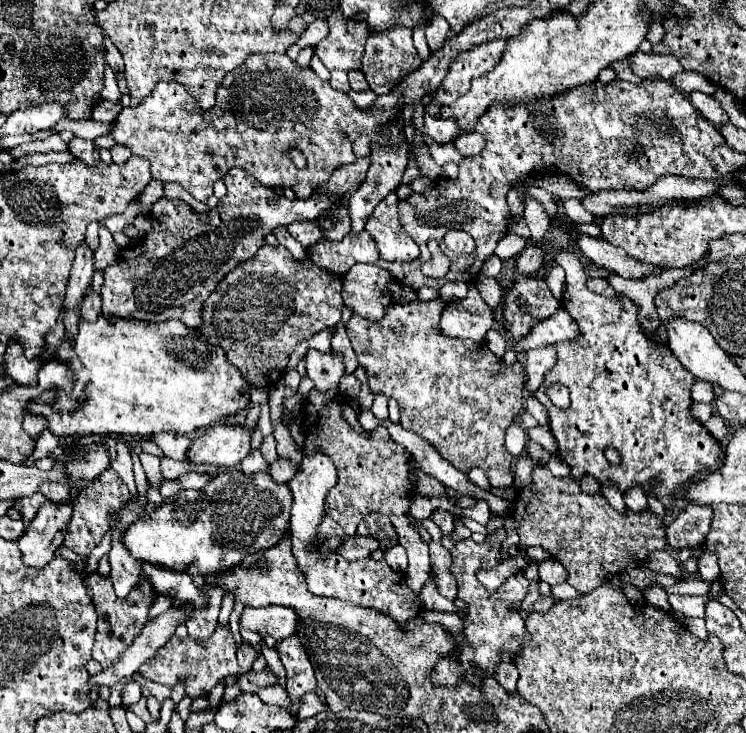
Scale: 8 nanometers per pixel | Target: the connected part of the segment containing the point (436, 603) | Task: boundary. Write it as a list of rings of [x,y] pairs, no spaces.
[[[432,574],[428,578],[428,582],[422,586],[420,598],[424,602],[424,608],[428,608],[428,610],[436,610],[436,612],[459,612],[461,610],[452,600],[446,600],[444,596],[440,596]]]

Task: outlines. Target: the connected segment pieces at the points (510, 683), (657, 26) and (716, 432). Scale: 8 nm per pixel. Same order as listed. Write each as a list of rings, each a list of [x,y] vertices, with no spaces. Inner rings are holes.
[[[504,662],[504,666],[500,666],[494,674],[494,678],[500,682],[500,686],[514,694],[516,692],[516,680],[518,680],[518,672],[516,672],[516,666],[512,662]]]
[[[652,20],[652,22],[650,22],[650,26],[648,26],[646,39],[650,40],[650,44],[656,44],[656,42],[660,42],[660,40],[662,40],[662,36],[664,36],[664,28],[662,28],[662,24],[660,22],[656,22],[656,20]]]
[[[712,416],[706,424],[704,424],[706,428],[708,428],[708,432],[716,438],[716,440],[722,440],[726,434],[728,434],[728,428],[726,428],[726,422],[720,418],[720,416]]]

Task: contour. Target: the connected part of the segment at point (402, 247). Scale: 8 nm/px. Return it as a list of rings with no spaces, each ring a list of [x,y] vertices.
[[[388,194],[368,218],[364,230],[378,246],[380,258],[388,262],[412,262],[420,250],[414,240],[404,232],[398,220],[398,196]]]

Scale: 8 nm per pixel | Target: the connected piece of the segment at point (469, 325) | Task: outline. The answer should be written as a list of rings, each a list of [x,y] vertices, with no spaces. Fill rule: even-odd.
[[[470,286],[466,300],[452,302],[444,308],[440,318],[440,332],[450,338],[470,338],[474,342],[484,342],[486,332],[492,328],[492,310],[482,302],[478,290]]]

